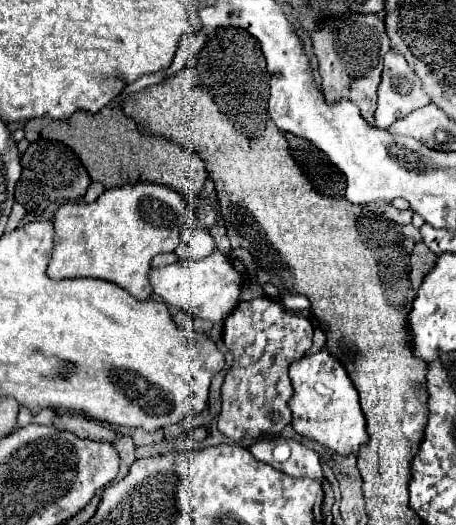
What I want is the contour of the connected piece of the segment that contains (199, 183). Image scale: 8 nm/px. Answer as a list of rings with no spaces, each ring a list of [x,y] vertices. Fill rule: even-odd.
[[[105,106],[95,114],[77,110],[67,120],[51,120],[51,122],[47,116],[35,118],[25,124],[25,138],[29,142],[35,142],[37,138],[47,138],[67,144],[77,152],[91,180],[101,182],[105,188],[135,184],[135,182],[153,182],[153,184],[159,182],[163,186],[177,190],[185,198],[197,198],[201,196],[207,180],[205,162],[197,154],[191,154],[169,140],[143,136],[137,130],[135,122],[127,118],[121,108]]]

